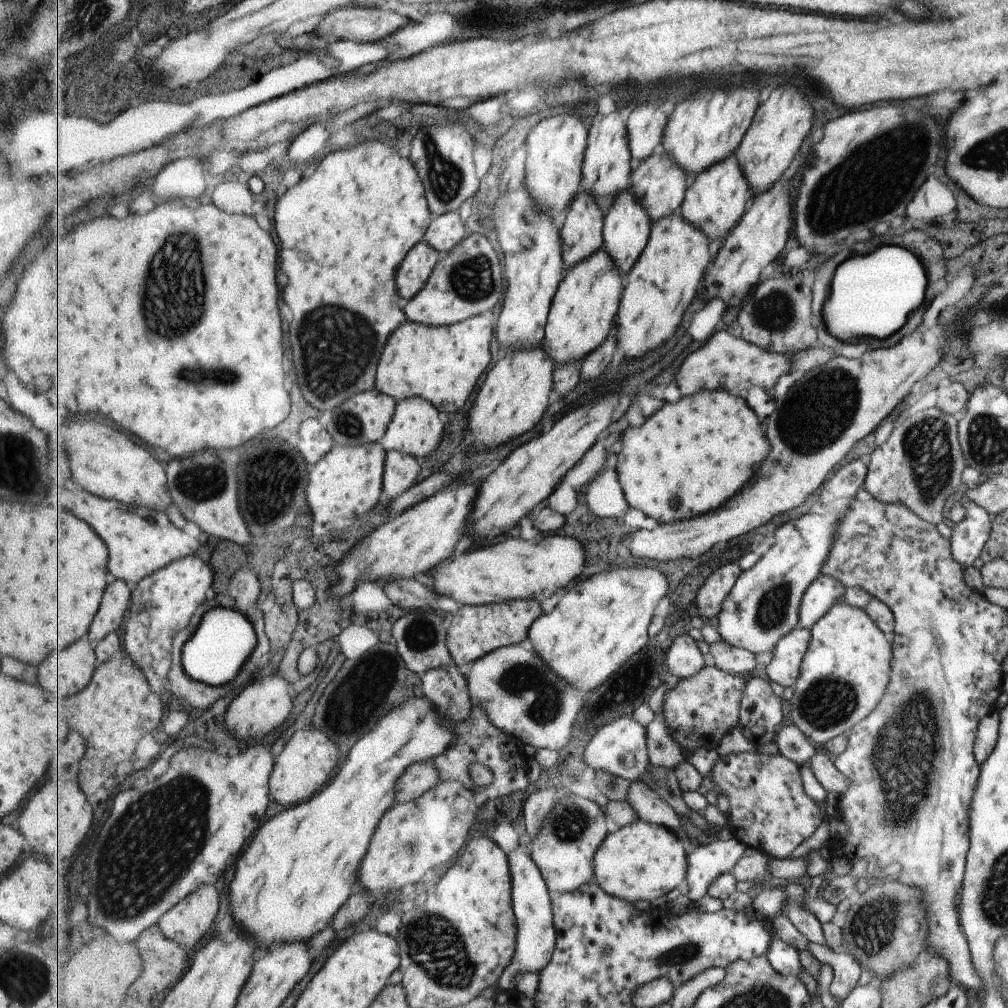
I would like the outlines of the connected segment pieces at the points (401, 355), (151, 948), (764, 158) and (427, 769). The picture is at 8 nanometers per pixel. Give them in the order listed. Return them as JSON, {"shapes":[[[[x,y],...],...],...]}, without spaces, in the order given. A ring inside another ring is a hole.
{"shapes":[[[[484,315],[444,327],[405,322],[403,328],[399,328],[399,332],[395,332],[395,336],[391,336],[391,340],[387,342],[387,348],[383,351],[375,374],[375,389],[392,396],[397,402],[411,397],[421,397],[431,401],[431,404],[434,404],[442,414],[443,412],[455,414],[467,404],[471,394],[477,390],[481,374],[489,370],[487,366],[493,362],[493,354],[491,354],[493,340],[496,340],[495,328],[491,320]]],[[[159,925],[145,931],[135,943],[144,962],[145,976],[141,978],[149,980],[155,990],[161,993],[182,979],[189,952],[178,942],[169,940]]],[[[799,88],[777,90],[758,108],[754,123],[736,151],[753,195],[763,195],[781,180],[785,170],[789,170],[789,166],[793,164],[803,142],[810,137],[811,126],[813,108],[811,102],[805,98],[805,92],[799,92]]],[[[431,762],[413,764],[399,780],[397,780],[397,802],[408,803],[418,799],[435,785],[441,783],[438,770]]]]}

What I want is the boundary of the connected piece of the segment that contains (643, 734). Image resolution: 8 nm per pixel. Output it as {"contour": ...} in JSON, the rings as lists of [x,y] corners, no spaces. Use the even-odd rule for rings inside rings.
{"contour":[[[634,714],[619,717],[598,730],[585,747],[583,760],[595,772],[605,771],[631,782],[640,780],[650,763],[647,733],[646,727],[634,718]]]}

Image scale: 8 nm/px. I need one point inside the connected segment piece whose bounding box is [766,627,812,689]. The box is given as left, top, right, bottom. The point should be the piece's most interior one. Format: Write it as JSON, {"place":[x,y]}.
{"place":[784,669]}

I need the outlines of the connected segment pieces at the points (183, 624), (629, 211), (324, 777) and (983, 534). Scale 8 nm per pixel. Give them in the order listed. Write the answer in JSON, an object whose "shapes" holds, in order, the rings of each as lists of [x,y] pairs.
{"shapes":[[[[196,555],[176,560],[169,567],[154,572],[143,579],[132,590],[130,611],[124,627],[124,655],[145,673],[153,690],[163,694],[169,686],[169,671],[173,662],[173,638],[189,626],[191,618],[197,612],[197,606],[203,606],[213,584],[213,570]]],[[[630,188],[618,195],[618,198],[611,204],[604,222],[604,246],[603,250],[612,258],[618,268],[627,274],[650,243],[650,232],[653,223],[650,222],[644,207],[636,199],[637,196],[630,192]]],[[[299,730],[277,754],[275,761],[271,773],[271,796],[275,796],[275,800],[285,806],[293,806],[313,798],[325,784],[329,784],[333,772],[339,766],[339,748],[321,730]]],[[[964,494],[959,507],[961,511],[965,508],[965,518],[960,524],[954,524],[948,541],[952,558],[964,570],[980,556],[988,537],[991,516],[982,508],[975,506]]]]}

